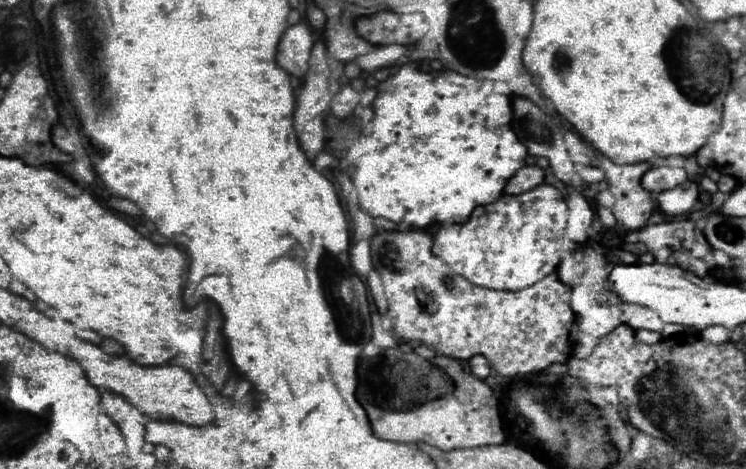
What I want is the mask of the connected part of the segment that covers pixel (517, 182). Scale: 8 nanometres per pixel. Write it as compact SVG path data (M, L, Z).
M523 165L511 175L511 181L507 181L507 185L503 189L503 195L513 195L513 193L519 195L527 189L537 187L541 181L543 181L543 171L539 167Z

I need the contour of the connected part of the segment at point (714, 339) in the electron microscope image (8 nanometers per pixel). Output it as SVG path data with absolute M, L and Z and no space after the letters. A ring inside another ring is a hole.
M711 325L711 329L701 329L701 335L711 343L725 343L729 339L729 331L719 329L719 325Z

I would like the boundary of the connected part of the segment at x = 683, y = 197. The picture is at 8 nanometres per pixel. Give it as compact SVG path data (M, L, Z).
M687 179L675 189L659 193L656 200L661 212L667 217L680 217L687 214L699 198L699 185L693 179Z

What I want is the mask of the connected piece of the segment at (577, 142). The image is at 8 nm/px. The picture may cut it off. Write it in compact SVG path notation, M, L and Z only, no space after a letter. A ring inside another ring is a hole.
M567 133L565 135L565 147L569 151L569 157L577 165L589 165L589 167L597 167L599 165L597 157L595 157L595 149L587 141L583 141L579 135Z

